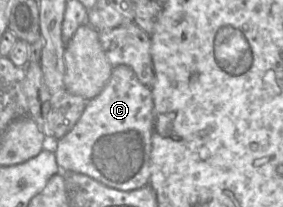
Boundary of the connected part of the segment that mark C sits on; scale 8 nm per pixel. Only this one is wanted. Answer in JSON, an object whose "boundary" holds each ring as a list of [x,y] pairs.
{"boundary":[[[126,65],[113,67],[110,79],[95,98],[87,101],[75,126],[61,139],[48,140],[61,171],[87,175],[121,191],[149,184],[153,133],[153,96]]]}

